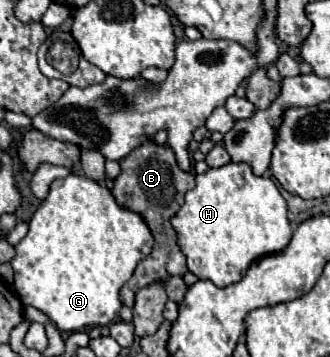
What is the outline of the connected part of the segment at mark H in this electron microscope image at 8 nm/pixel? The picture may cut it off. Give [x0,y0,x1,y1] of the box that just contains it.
[172,161,292,287]

